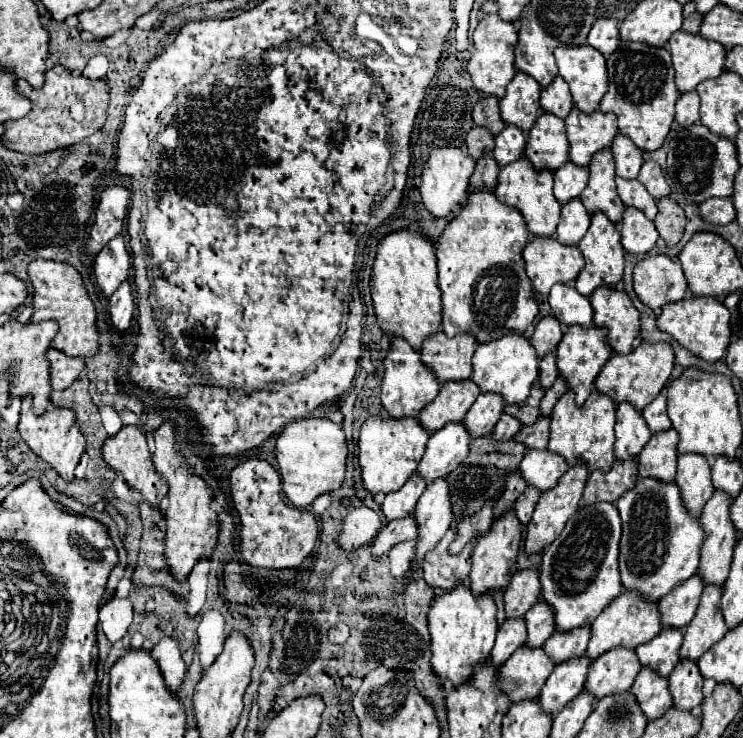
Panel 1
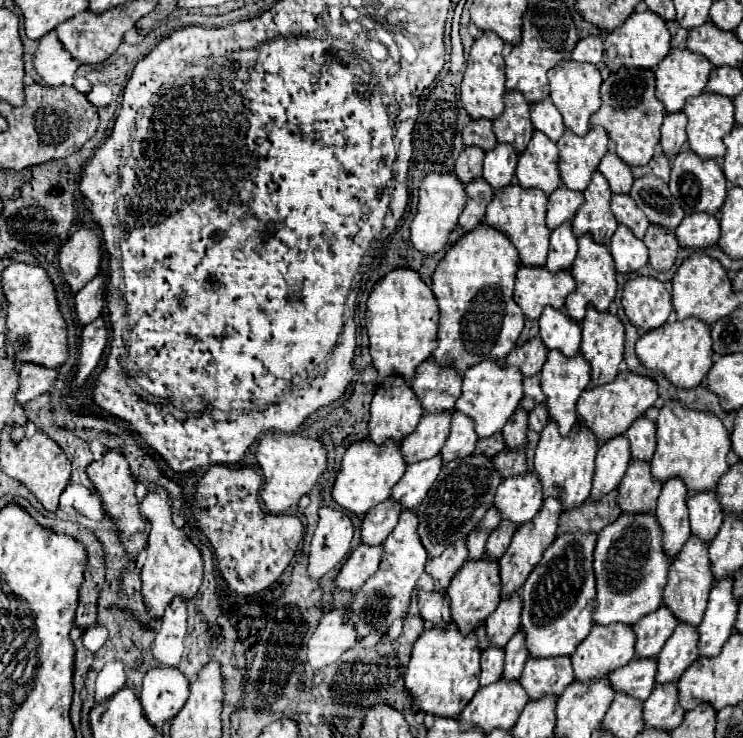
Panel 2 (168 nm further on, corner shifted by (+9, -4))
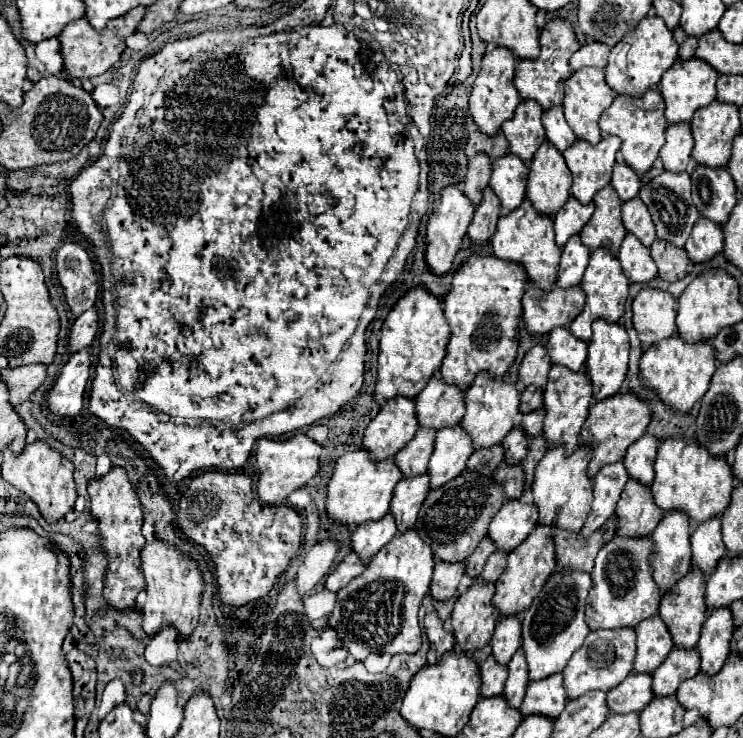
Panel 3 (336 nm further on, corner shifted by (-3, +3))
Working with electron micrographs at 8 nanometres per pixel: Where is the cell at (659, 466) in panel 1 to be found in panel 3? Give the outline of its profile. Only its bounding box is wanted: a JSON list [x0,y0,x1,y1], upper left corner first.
[616,477,662,537]

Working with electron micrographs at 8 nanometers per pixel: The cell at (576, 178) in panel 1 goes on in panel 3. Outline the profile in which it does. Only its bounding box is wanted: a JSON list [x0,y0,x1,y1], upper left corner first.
[554,197,594,247]

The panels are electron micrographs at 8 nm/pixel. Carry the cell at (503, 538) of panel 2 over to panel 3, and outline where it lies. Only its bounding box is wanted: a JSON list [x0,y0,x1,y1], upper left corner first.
[480,551,508,583]

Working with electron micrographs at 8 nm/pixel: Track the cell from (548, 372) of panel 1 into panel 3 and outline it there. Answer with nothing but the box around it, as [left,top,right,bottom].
[520,387,542,413]

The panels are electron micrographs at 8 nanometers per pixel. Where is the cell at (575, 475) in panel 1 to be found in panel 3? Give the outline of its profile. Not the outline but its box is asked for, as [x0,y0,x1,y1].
[494,525,556,615]

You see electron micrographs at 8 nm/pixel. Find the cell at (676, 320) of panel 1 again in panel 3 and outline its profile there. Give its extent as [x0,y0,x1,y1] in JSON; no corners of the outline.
[640,335,716,411]

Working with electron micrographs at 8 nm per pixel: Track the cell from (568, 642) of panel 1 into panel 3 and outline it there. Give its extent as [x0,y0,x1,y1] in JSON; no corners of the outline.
[520,673,568,717]

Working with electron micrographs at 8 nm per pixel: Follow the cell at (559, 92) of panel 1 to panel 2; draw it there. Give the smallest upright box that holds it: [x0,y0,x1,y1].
[530,98,566,142]

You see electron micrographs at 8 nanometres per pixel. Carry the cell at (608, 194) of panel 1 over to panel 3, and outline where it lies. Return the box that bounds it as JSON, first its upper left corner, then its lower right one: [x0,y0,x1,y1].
[580,185,626,255]

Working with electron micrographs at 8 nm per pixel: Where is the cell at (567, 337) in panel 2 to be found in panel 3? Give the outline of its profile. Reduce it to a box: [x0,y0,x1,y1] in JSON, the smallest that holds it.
[546,327,588,369]

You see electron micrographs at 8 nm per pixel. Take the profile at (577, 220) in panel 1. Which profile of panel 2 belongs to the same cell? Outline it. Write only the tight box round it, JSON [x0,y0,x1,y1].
[546,224,576,274]

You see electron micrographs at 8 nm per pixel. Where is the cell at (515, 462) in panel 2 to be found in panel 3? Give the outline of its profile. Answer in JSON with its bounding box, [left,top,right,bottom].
[494,461,526,499]

